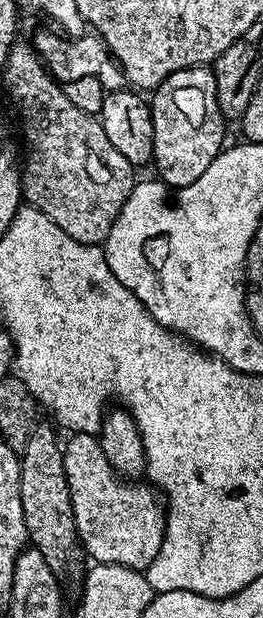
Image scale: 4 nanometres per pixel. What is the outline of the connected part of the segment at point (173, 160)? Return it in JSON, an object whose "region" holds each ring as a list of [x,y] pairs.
{"region":[[[208,65],[188,66],[162,80],[151,94],[153,112],[153,161],[156,177],[170,188],[195,184],[225,142],[226,119],[221,117],[215,76]]]}

